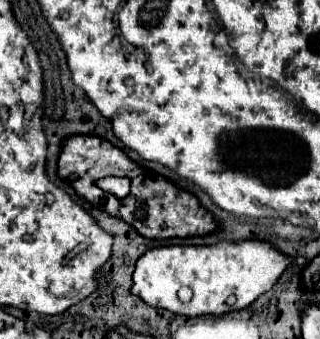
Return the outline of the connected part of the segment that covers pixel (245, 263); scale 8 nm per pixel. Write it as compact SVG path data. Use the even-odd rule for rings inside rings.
M261 239L219 241L217 245L163 245L149 249L137 261L131 293L151 307L175 311L185 317L223 315L249 307L259 295L273 289L285 269L295 263L297 259ZM183 287L191 289L189 301L181 301L179 297L179 289Z

